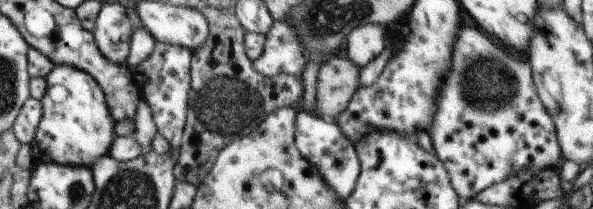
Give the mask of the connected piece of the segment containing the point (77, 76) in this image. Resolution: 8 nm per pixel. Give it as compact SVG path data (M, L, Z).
M54 65L45 79L49 89L41 100L43 116L30 144L35 163L91 168L102 156L110 154L112 142L117 137L102 88L92 76L70 66Z

